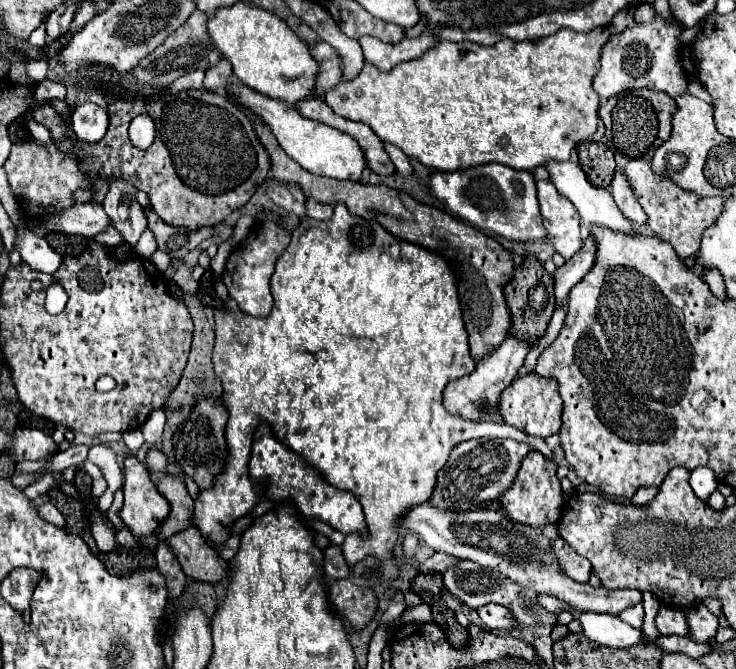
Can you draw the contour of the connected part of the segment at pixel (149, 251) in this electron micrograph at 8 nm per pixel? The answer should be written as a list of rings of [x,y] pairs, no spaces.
[[[146,228],[146,230],[142,232],[142,236],[140,236],[138,244],[134,246],[134,250],[136,250],[140,256],[144,256],[144,258],[150,258],[150,256],[156,252],[156,238],[154,238],[154,234],[152,234],[150,228]]]

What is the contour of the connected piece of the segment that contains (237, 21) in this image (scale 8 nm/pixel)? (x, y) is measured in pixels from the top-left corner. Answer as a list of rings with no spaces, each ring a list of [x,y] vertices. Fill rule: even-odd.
[[[236,2],[230,8],[216,8],[214,16],[208,18],[208,38],[214,44],[214,48],[222,54],[222,58],[232,64],[234,74],[252,90],[268,98],[282,100],[286,104],[296,104],[314,92],[314,76],[318,64],[312,60],[308,46],[276,14],[250,6],[246,2]]]

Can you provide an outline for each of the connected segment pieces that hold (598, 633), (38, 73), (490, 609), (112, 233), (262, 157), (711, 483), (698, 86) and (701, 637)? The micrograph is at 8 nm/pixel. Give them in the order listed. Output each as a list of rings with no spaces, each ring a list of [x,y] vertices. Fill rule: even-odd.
[[[580,612],[576,620],[582,624],[582,634],[596,642],[598,646],[608,648],[628,648],[640,642],[642,630],[636,630],[622,622],[618,616],[598,614],[598,612]]]
[[[30,59],[27,63],[27,74],[33,83],[39,83],[47,78],[49,65],[44,60]]]
[[[486,604],[482,608],[476,610],[478,616],[482,618],[482,622],[490,628],[490,630],[504,630],[504,632],[510,632],[510,630],[516,630],[520,624],[516,620],[516,616],[500,606],[500,604]]]
[[[108,228],[106,232],[102,232],[100,236],[94,236],[94,240],[98,240],[98,242],[102,242],[102,244],[106,244],[106,246],[120,246],[120,244],[124,244],[124,238],[122,238],[122,234],[120,232],[116,232],[118,228]]]
[[[190,90],[190,92],[180,92],[180,94],[176,94],[176,96],[154,96],[154,98],[150,98],[150,102],[144,102],[144,100],[140,100],[140,98],[136,98],[136,100],[128,100],[128,98],[124,98],[124,100],[120,100],[120,98],[108,98],[108,102],[110,102],[110,106],[108,106],[110,126],[108,126],[106,136],[104,136],[102,142],[98,142],[98,144],[84,144],[84,142],[80,144],[80,148],[86,150],[86,152],[84,152],[84,170],[86,170],[92,178],[96,178],[98,174],[100,174],[100,176],[106,176],[106,178],[116,178],[116,176],[120,174],[124,180],[132,182],[138,190],[144,190],[144,192],[150,196],[152,210],[154,210],[166,224],[184,226],[184,228],[192,228],[192,230],[202,228],[202,226],[216,226],[216,224],[220,224],[232,210],[244,206],[244,204],[252,198],[252,194],[258,190],[258,186],[262,186],[262,184],[266,182],[266,178],[268,178],[268,170],[270,170],[270,166],[272,166],[272,164],[270,164],[270,156],[268,156],[266,148],[262,146],[262,142],[258,140],[256,130],[254,130],[254,126],[252,126],[252,120],[250,120],[238,106],[234,106],[234,104],[232,104],[228,98],[224,98],[224,96],[218,96],[218,94],[206,92],[206,90]],[[138,114],[148,114],[148,116],[152,116],[152,120],[156,122],[156,140],[154,140],[154,144],[152,144],[148,150],[134,148],[132,142],[128,140],[128,124],[130,124],[130,120],[132,120],[134,116],[138,116]]]
[[[696,468],[690,472],[690,486],[700,500],[708,500],[708,496],[718,488],[718,478],[710,468]]]
[[[694,79],[690,81],[688,84],[688,92],[693,96],[705,101],[706,103],[713,105],[713,99],[708,93],[708,91],[703,87],[703,85],[698,81],[698,79]]]
[[[696,604],[690,606],[688,612],[684,610],[686,618],[688,618],[688,628],[690,628],[690,638],[698,644],[706,644],[716,636],[718,630],[718,618],[704,606],[704,604]]]

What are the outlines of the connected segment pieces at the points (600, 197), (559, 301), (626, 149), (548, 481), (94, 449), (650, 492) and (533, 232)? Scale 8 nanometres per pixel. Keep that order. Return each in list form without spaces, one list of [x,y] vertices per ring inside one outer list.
[[[548,160],[548,162],[546,162],[546,170],[548,170],[548,174],[550,174],[550,182],[556,186],[556,190],[558,190],[564,198],[568,198],[568,200],[576,206],[576,210],[580,212],[580,216],[582,216],[582,220],[584,220],[586,224],[598,224],[598,226],[614,228],[614,230],[618,230],[618,232],[628,232],[628,234],[634,230],[634,228],[628,224],[628,220],[624,220],[622,212],[616,208],[616,204],[614,204],[612,196],[606,192],[606,188],[594,186],[594,184],[586,178],[586,174],[584,174],[584,170],[580,168],[580,164],[570,162],[570,160],[568,160],[568,162]]]
[[[588,238],[584,246],[570,258],[566,260],[564,266],[560,266],[554,274],[554,296],[556,296],[556,306],[564,306],[568,302],[568,294],[572,286],[576,286],[592,268],[594,264],[594,254],[596,246],[594,240]]]
[[[632,90],[632,92],[620,92],[614,98],[606,100],[598,114],[606,126],[606,144],[622,152],[630,158],[646,158],[650,160],[654,156],[654,150],[660,148],[668,138],[672,130],[672,114],[676,110],[674,98],[670,98],[664,92],[658,90]]]
[[[538,450],[528,452],[528,456],[522,460],[522,466],[520,466],[520,472],[516,476],[512,490],[508,490],[500,498],[500,502],[506,510],[506,516],[510,520],[516,520],[520,524],[528,524],[534,528],[544,528],[546,524],[560,520],[562,488],[560,488],[560,482],[556,478],[556,468],[558,466],[552,460],[548,460],[542,452],[538,452]]]
[[[94,444],[88,450],[88,460],[102,470],[108,482],[106,492],[100,496],[100,510],[106,512],[114,500],[114,492],[122,488],[122,472],[120,472],[120,466],[116,464],[116,454],[104,444]]]
[[[640,488],[640,490],[634,494],[632,504],[634,504],[634,506],[644,506],[644,504],[648,504],[648,502],[656,496],[656,492],[658,492],[658,488]]]
[[[494,162],[460,168],[454,172],[434,170],[428,180],[428,190],[438,202],[452,210],[456,218],[474,228],[482,228],[516,242],[546,238],[536,200],[536,182],[534,176],[526,170],[512,170]]]

